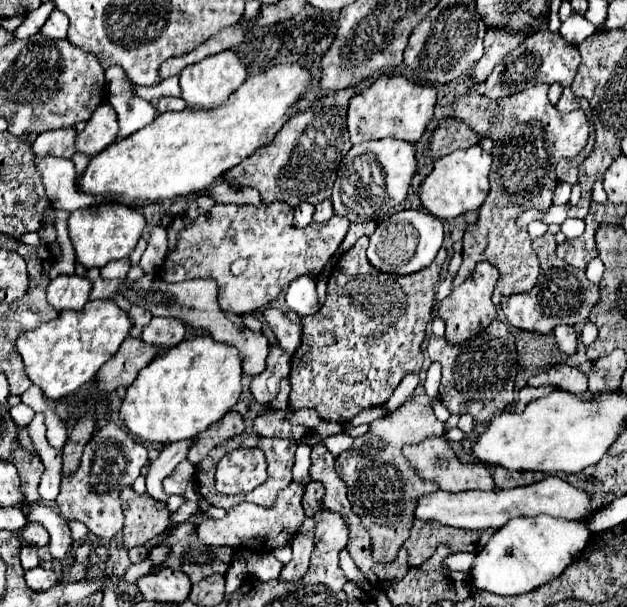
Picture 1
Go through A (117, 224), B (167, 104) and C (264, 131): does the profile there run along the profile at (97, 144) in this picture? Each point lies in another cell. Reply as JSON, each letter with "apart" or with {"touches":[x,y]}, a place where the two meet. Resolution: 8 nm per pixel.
{"A":"apart","B":"apart","C":{"touches":[103,149]}}

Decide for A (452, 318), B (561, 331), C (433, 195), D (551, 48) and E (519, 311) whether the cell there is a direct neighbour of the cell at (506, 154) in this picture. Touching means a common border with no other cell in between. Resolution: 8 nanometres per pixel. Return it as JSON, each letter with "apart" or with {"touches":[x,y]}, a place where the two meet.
{"A":{"touches":[495,284]},"B":"apart","C":{"touches":[488,181]},"D":{"touches":[527,88]},"E":{"touches":[537,279]}}

